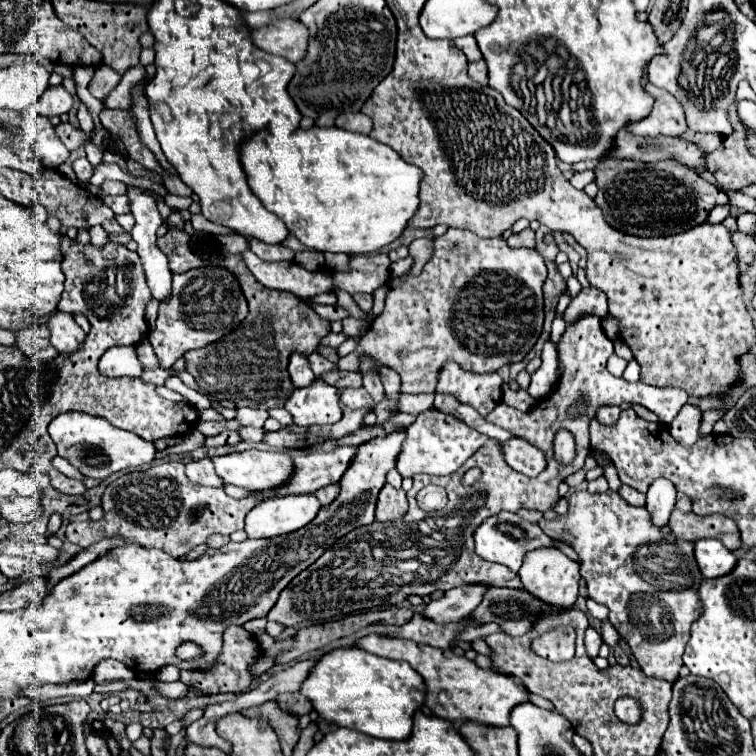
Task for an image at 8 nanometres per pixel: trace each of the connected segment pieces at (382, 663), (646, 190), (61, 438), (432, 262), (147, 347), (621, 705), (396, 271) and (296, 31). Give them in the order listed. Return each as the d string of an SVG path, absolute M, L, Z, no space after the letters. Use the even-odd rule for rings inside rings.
M338 648L332 650L320 660L310 676L304 680L300 694L308 696L314 704L314 710L328 722L334 722L344 728L360 730L368 736L374 738L384 738L384 740L406 740L412 734L412 722L414 714L424 706L426 700L426 686L424 678L406 662L396 662L388 658L378 658L362 648Z
M604 158L594 168L598 194L596 206L602 210L604 220L632 236L670 236L686 232L706 222L710 210L718 204L728 204L728 196L714 184L698 176L696 170L682 166L676 160L662 162L636 162L622 158Z
M68 412L68 414L56 416L50 422L48 432L58 448L58 456L66 458L86 478L104 480L114 472L120 472L126 468L138 468L142 464L150 464L156 454L154 444L142 440L140 436L124 432L124 430L112 426L108 420L102 420L96 416L86 416L82 412Z
M448 228L446 234L434 240L434 254L424 264L422 272L418 276L408 276L408 280L400 282L398 288L390 288L382 314L368 326L366 334L360 336L358 348L338 360L338 368L360 372L364 388L372 394L374 402L380 402L384 398L380 376L376 370L360 370L360 356L372 356L374 364L394 368L402 376L404 394L432 392L436 388L436 372L446 360L454 360L474 374L490 374L504 364L520 362L534 348L542 332L542 284L546 274L544 258L536 250L512 250L502 238L486 240L468 230Z
M144 338L140 344L136 344L136 352L138 352L138 358L140 358L144 370L148 370L148 368L156 368L158 358L156 358L154 348L152 348L152 344L150 344L148 338Z
M631 697L620 698L614 704L614 712L620 716L626 724L638 724L642 720L642 708L640 704Z
M409 255L408 257L406 257L404 259L401 259L399 261L393 262L390 265L390 272L391 272L391 274L393 276L400 277L400 276L407 273L410 270L413 263L414 263L414 260Z
M274 20L262 28L252 30L252 44L260 50L278 54L290 62L300 62L308 48L308 28L298 20Z

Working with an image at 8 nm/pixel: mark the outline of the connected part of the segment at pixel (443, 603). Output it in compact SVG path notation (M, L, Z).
M470 584L470 586L458 586L452 588L444 594L440 600L432 600L426 608L422 608L422 616L436 624L450 624L450 622L460 622L470 616L470 612L480 604L484 592L488 588L480 584Z

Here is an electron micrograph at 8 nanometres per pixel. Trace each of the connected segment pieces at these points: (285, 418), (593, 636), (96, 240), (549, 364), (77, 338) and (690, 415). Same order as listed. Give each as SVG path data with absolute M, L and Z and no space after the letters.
M284 407L272 408L268 411L268 413L270 417L276 419L283 426L293 424L292 416Z
M588 628L588 630L586 630L586 636L584 636L584 646L586 646L586 652L588 652L590 658L596 658L596 656L598 656L600 644L602 644L600 634L598 634L594 628Z
M94 226L94 228L90 230L90 236L92 236L94 248L102 248L104 244L110 242L110 238L108 238L108 234L106 234L106 230L104 230L102 226Z
M548 340L544 350L542 350L542 366L538 372L532 374L532 382L528 386L528 394L534 400L544 400L554 392L554 388L556 388L556 366L558 366L556 348Z
M56 312L50 322L48 328L52 332L50 342L52 346L60 352L60 354L70 354L70 352L78 352L80 346L86 340L86 332L74 322L72 314L66 312Z
M686 404L680 414L668 424L668 432L672 432L672 438L684 446L692 446L698 440L698 428L700 428L700 416L702 412L696 406Z

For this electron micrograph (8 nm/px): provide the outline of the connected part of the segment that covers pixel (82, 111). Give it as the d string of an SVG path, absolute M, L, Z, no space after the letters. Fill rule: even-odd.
M80 104L80 108L78 108L78 122L80 122L80 128L82 128L84 132L90 132L90 130L94 128L90 110L88 110L84 104Z

